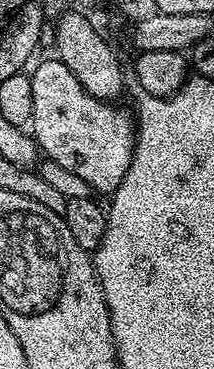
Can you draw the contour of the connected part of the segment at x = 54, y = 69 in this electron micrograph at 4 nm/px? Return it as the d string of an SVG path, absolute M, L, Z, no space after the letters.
M51 58L29 73L32 86L33 139L54 164L71 172L98 192L113 193L124 178L134 156L136 128L114 109L111 103L88 95L74 83L74 75L61 60Z

